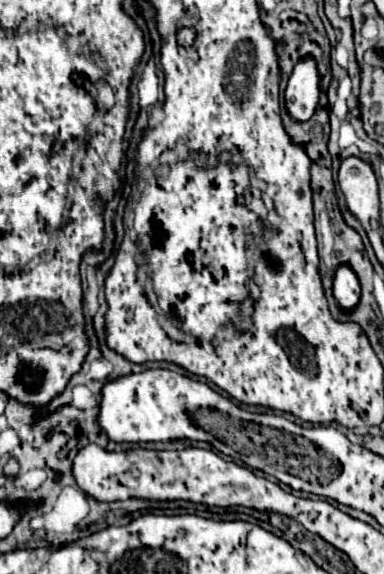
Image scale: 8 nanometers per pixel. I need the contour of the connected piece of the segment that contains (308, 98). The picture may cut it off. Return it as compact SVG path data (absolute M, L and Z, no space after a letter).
M305 58L297 62L287 90L285 90L285 106L289 116L295 122L305 122L313 116L319 100L319 74L313 58Z

